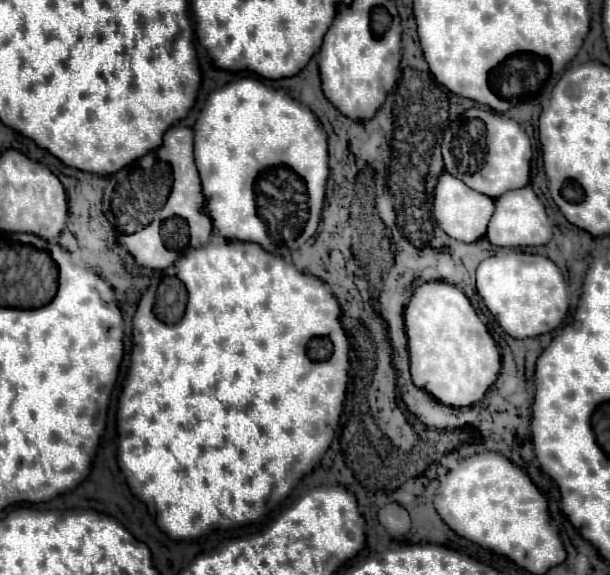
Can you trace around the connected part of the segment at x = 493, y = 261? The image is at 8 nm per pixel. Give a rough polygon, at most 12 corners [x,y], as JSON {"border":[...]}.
{"border":[[510,249],[484,259],[476,291],[514,339],[568,313],[550,259]]}

